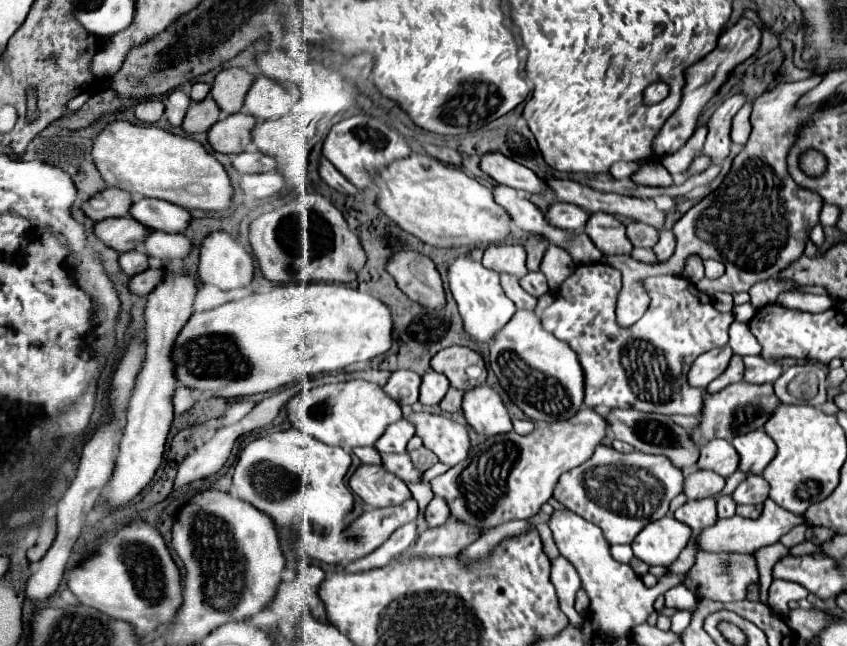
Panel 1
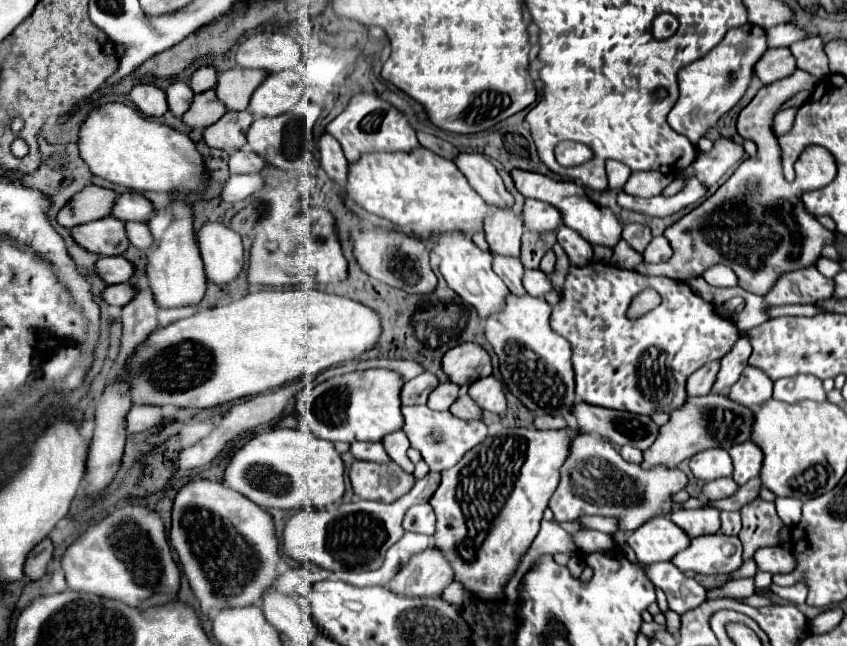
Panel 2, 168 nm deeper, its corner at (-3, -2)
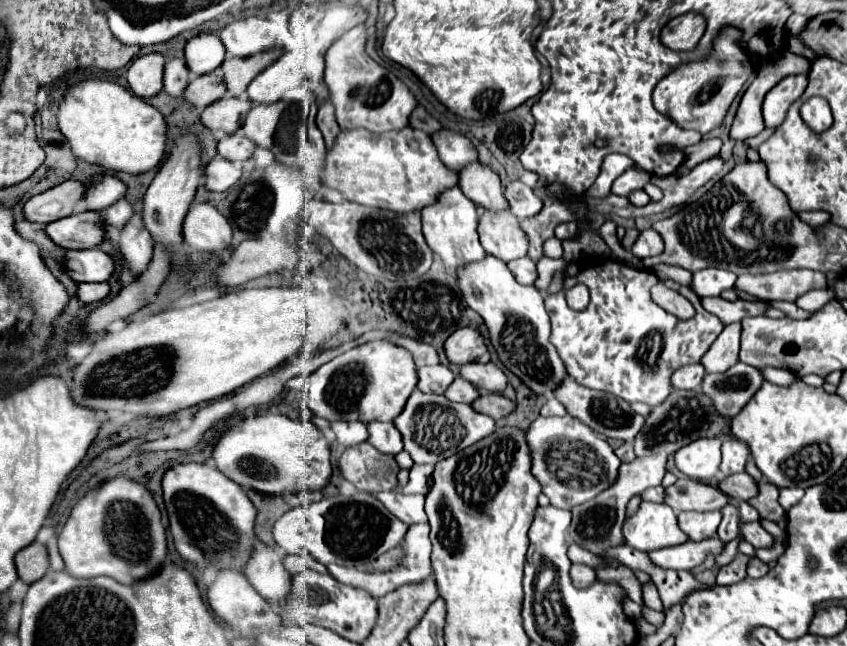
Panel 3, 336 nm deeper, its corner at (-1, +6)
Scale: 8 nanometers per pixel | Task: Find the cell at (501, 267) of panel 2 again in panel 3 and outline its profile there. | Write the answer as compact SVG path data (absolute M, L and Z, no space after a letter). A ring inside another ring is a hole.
M485 210L479 218L477 232L485 252L497 256L503 262L527 254L527 244L529 244L527 236L523 234L519 220L507 210L503 212Z

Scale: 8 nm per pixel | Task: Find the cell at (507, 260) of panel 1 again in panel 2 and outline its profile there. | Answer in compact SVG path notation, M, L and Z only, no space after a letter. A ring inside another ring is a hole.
M495 210L495 214L485 220L485 236L493 254L519 258L521 234L523 220L515 214L509 214L509 210Z

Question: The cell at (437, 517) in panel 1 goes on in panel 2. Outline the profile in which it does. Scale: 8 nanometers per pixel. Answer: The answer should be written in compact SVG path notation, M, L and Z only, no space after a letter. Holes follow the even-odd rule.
M417 504L409 510L409 514L405 514L402 526L405 531L433 536L435 524L437 524L437 518L431 504Z

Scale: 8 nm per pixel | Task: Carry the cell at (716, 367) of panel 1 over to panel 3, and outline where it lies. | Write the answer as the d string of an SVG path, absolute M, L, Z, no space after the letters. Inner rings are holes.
M687 364L677 368L671 374L671 384L673 388L679 388L679 390L697 390L703 382L703 376L705 376L705 370L701 364Z

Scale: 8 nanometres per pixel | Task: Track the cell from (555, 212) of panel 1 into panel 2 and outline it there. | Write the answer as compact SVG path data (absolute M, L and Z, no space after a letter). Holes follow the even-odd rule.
M525 200L523 220L525 220L525 226L531 232L545 234L545 232L557 230L561 226L561 222L563 222L563 216L561 216L559 210L555 210L555 206L549 206L547 202Z

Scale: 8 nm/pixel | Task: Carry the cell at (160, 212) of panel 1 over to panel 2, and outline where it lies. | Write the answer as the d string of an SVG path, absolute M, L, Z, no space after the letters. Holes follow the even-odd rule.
M127 192L117 198L117 206L113 206L113 216L123 222L147 222L155 214L153 202L137 192Z

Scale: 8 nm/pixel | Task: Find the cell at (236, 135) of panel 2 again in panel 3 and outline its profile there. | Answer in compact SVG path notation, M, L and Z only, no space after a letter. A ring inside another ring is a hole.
M221 98L205 108L201 114L201 122L209 130L223 130L225 134L233 134L243 126L243 118L251 110L249 98Z

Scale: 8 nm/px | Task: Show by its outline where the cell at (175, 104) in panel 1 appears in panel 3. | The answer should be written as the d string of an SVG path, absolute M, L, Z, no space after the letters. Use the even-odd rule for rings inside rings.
M173 58L165 64L165 78L163 78L163 90L171 96L181 96L191 80L191 72L183 58Z

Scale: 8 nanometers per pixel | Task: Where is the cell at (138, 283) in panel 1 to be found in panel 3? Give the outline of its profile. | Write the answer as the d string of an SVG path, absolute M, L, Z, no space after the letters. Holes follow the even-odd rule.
M79 284L77 286L77 298L83 304L91 304L91 302L101 302L105 296L109 294L109 284Z

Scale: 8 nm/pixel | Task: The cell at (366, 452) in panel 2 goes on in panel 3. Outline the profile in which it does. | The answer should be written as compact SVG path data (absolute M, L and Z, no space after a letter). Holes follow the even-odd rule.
M333 420L331 430L337 436L337 442L343 446L355 446L357 442L367 440L367 426L363 422L341 422Z

